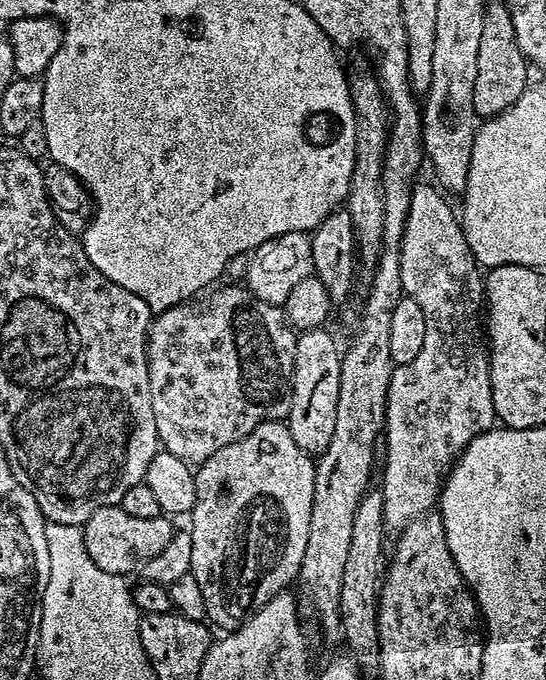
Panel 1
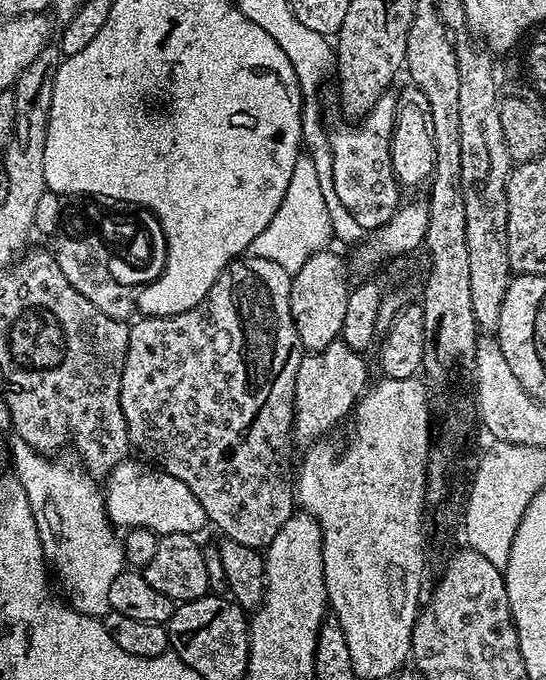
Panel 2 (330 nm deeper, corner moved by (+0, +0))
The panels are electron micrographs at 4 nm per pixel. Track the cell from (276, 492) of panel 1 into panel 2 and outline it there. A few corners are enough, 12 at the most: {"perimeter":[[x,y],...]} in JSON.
{"perimeter":[[342,339],[301,355],[292,430],[311,446],[369,387]]}

